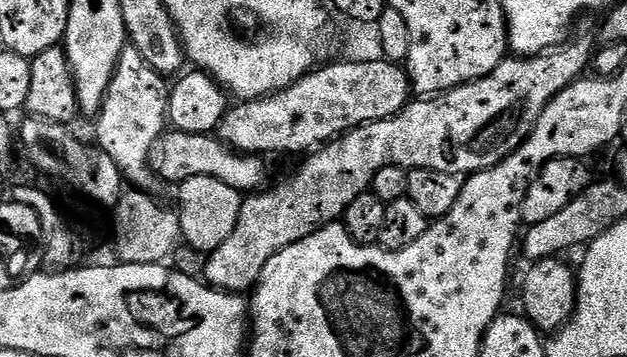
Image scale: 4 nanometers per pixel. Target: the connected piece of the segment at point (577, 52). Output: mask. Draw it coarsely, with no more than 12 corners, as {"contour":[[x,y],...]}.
{"contour":[[582,31],[415,98],[243,198],[205,256],[220,291],[339,222],[385,167],[469,177],[587,74]]}

